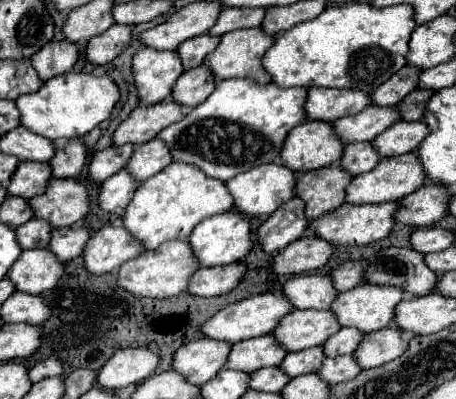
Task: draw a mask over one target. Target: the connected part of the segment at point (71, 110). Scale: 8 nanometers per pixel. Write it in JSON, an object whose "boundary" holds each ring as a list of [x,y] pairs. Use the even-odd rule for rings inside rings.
{"boundary":[[[70,71],[68,75],[56,75],[48,79],[42,89],[36,93],[28,93],[16,99],[16,105],[22,113],[20,123],[30,129],[38,131],[38,135],[46,135],[48,139],[74,139],[82,137],[88,131],[92,131],[96,125],[106,121],[114,109],[114,105],[120,101],[120,89],[118,85],[104,73],[84,73],[84,71]]]}

